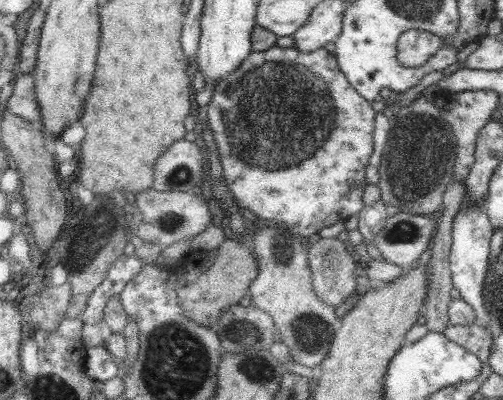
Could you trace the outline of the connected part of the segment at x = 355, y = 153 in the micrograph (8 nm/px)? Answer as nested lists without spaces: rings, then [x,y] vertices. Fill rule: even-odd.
[[[275,47],[267,51],[254,50],[243,60],[243,64],[239,64],[239,68],[235,68],[227,76],[219,78],[208,104],[207,116],[215,139],[225,184],[229,188],[235,204],[240,209],[247,209],[254,213],[261,222],[276,220],[276,222],[284,223],[295,230],[300,239],[304,240],[310,235],[319,233],[324,227],[329,227],[340,220],[345,222],[363,208],[363,189],[368,184],[365,172],[374,149],[375,113],[371,103],[349,84],[343,72],[339,70],[335,55],[326,51],[325,47],[313,50],[313,52],[299,52],[293,47]]]

